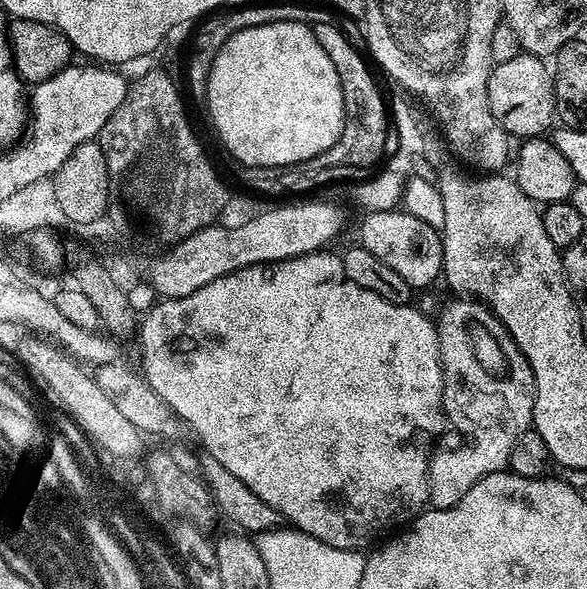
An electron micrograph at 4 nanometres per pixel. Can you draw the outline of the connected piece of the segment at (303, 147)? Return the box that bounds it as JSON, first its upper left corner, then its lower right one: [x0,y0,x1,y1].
[204,22,345,168]

